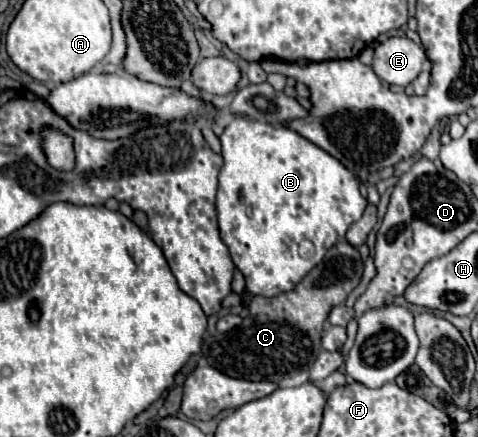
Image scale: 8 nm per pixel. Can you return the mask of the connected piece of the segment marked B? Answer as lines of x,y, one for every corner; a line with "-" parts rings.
234,117
220,135
220,143
224,157
216,193
220,237
228,245
234,265
242,271
248,293
264,297
286,293
294,289
304,275
318,265
318,261
322,261
332,245
344,239
348,227
362,217
368,201
360,195
360,183
350,169
288,127

